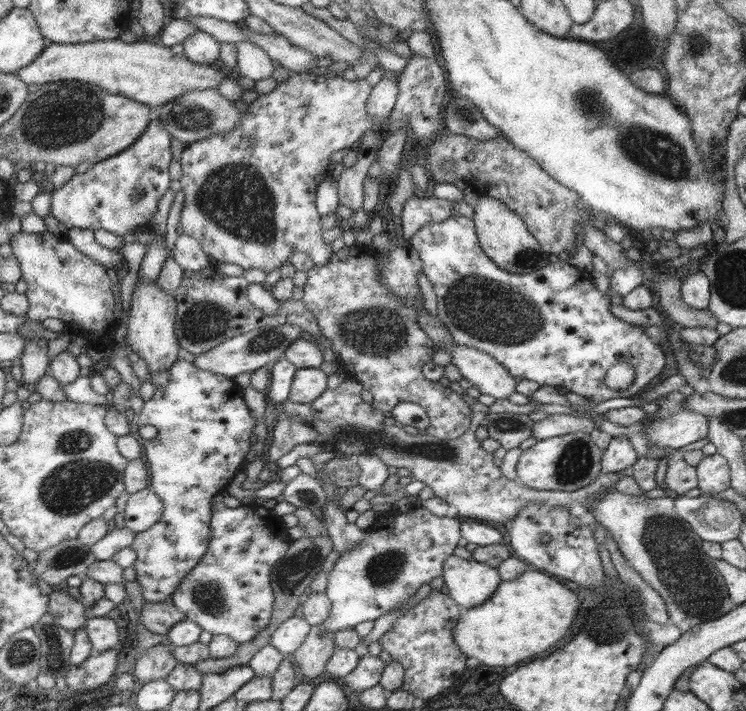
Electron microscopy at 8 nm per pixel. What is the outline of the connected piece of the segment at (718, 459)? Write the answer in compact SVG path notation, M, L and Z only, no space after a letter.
M720 454L704 456L695 467L697 488L704 495L717 494L730 487L729 466Z

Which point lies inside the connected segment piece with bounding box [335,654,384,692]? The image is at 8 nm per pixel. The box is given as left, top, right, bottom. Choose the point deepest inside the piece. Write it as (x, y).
(367, 672)

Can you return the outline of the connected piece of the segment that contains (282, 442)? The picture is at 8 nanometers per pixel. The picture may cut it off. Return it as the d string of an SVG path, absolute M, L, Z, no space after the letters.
M278 413L272 436L271 444L263 453L264 461L270 467L296 444L317 443L317 432L303 421L299 421L297 417L287 417L285 413L283 415Z

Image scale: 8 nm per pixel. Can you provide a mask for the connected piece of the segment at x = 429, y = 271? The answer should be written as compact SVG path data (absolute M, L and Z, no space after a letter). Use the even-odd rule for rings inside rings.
M451 215L441 222L421 226L405 240L417 253L422 273L433 286L437 297L438 320L451 333L454 343L475 347L491 355L515 379L525 379L538 385L565 387L596 404L609 398L634 398L661 372L665 356L658 343L653 342L645 329L627 324L610 314L610 298L601 294L590 276L562 260L548 263L527 275L506 272L498 268L478 244L472 219ZM617 362L633 365L635 379L625 391L613 391L603 383L604 375Z

